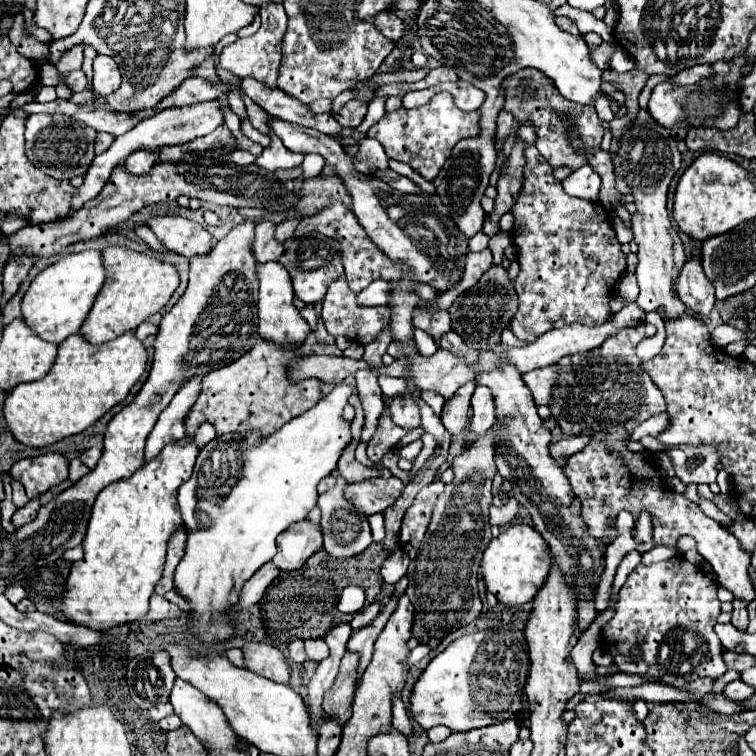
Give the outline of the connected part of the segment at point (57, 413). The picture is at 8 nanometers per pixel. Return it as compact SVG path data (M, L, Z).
M124 332L122 336L118 336L116 340L104 344L104 346L94 346L84 336L72 334L72 336L68 336L68 340L64 340L64 344L58 346L56 362L54 362L52 370L42 380L18 384L8 394L8 398L4 402L6 424L18 442L32 446L32 448L50 446L50 444L66 438L66 436L84 432L90 424L94 424L112 406L120 404L128 396L130 388L144 374L146 362L148 362L148 352L146 352L144 344L136 338L134 332Z

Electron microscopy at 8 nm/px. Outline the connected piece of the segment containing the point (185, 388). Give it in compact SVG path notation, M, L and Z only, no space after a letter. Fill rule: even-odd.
M202 376L186 380L180 386L180 390L174 394L172 402L162 410L162 414L146 442L146 456L144 456L146 462L152 460L166 444L176 442L186 436L184 420L186 420L192 404L196 402L200 388L202 388Z

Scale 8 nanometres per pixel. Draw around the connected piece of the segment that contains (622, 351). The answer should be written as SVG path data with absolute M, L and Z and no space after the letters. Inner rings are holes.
M642 324L636 328L624 328L600 348L590 352L580 352L564 356L560 360L560 386L554 390L554 402L550 404L552 416L558 418L564 438L572 434L592 432L592 444L582 452L570 456L566 466L566 476L572 484L574 494L582 500L582 518L588 526L592 538L612 540L616 536L614 520L618 510L626 508L638 516L640 510L652 514L654 544L656 546L676 546L676 540L684 534L692 536L698 544L698 552L706 562L712 564L718 574L718 584L728 588L734 598L754 600L754 588L748 580L748 568L752 554L742 548L736 536L724 530L716 520L708 518L698 504L690 502L684 494L676 494L664 488L664 480L658 468L648 458L648 454L636 454L626 448L630 440L630 430L634 430L646 418L666 410L662 392L654 386L648 374L640 370L640 358L636 356L636 346L646 336L654 336L656 328ZM608 518L612 520L612 530L608 530Z

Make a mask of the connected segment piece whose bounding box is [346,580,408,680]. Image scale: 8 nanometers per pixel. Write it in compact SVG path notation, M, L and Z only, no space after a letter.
M402 580L402 582L396 582L396 594L394 594L394 596L390 598L390 602L382 608L382 612L378 614L378 618L372 620L372 624L368 624L366 628L362 628L362 630L358 630L358 632L354 632L354 634L350 636L350 640L348 640L348 644L346 644L346 650L348 650L348 652L356 652L356 654L360 654L358 680L360 680L360 676L364 674L366 666L370 664L370 660L372 660L372 652L374 652L374 642L376 642L378 634L382 632L382 628L386 626L390 614L392 614L394 608L396 608L398 596L406 590L406 586L408 586L408 582L404 582L404 580Z

